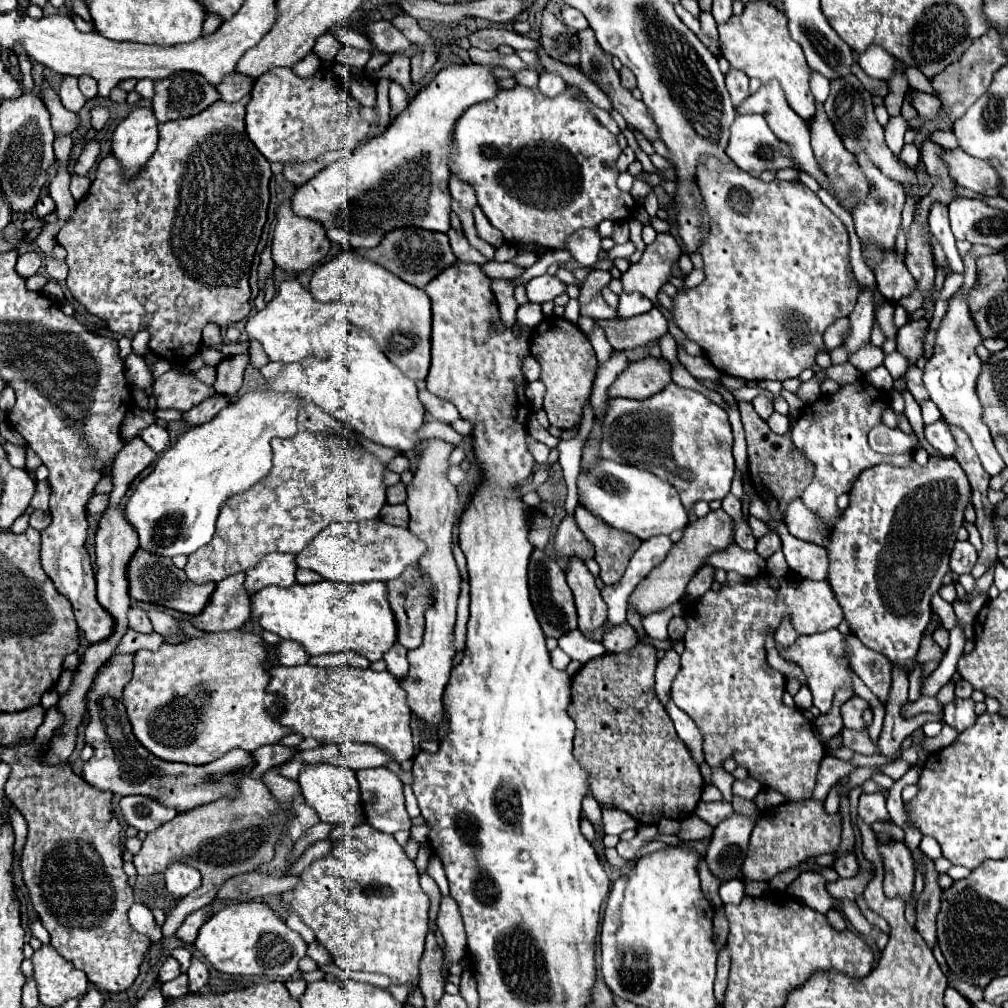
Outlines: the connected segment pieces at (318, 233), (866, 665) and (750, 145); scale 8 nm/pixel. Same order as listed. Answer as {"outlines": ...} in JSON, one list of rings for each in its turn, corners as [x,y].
{"outlines":[[[[290,201],[282,203],[278,209],[278,221],[276,221],[274,241],[272,241],[272,259],[274,259],[276,267],[280,267],[288,273],[302,273],[302,271],[310,269],[314,263],[322,261],[328,251],[330,251],[330,241],[326,237],[324,227],[312,219],[294,215],[290,209]]],[[[848,633],[846,639],[848,647],[844,651],[848,651],[848,663],[852,663],[852,671],[882,703],[886,703],[892,685],[892,663],[878,651],[872,651],[866,645],[862,645],[862,641],[856,635]]],[[[736,115],[732,127],[730,127],[732,135],[730,135],[730,143],[726,149],[726,155],[746,173],[750,173],[752,177],[760,177],[762,171],[778,171],[778,169],[794,169],[800,175],[800,181],[810,187],[812,191],[818,191],[820,185],[816,183],[816,179],[808,177],[808,173],[804,173],[800,169],[800,165],[792,159],[790,147],[784,141],[778,141],[776,135],[770,131],[770,127],[764,123],[764,119],[760,115]]]]}

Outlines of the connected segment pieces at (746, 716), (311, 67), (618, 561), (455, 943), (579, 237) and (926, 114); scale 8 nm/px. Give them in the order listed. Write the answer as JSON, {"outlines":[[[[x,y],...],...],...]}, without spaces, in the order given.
{"outlines":[[[[728,573],[728,585],[724,585],[718,593],[704,593],[700,601],[684,613],[688,623],[688,631],[684,635],[686,649],[682,653],[680,671],[672,681],[672,699],[700,727],[700,733],[704,735],[704,761],[710,767],[722,767],[726,759],[734,759],[748,771],[750,777],[770,789],[776,789],[788,801],[804,801],[812,797],[818,765],[826,755],[826,749],[816,739],[812,723],[802,715],[802,711],[782,703],[786,681],[778,671],[772,671],[766,661],[764,639],[768,633],[776,631],[784,615],[790,615],[796,631],[804,635],[828,631],[838,627],[838,623],[844,619],[842,609],[826,581],[796,579],[794,583],[792,577],[776,579],[768,573],[762,573],[752,583],[744,583],[738,573]]],[[[310,53],[308,57],[304,57],[300,63],[296,63],[294,67],[294,73],[300,75],[300,77],[312,77],[318,69],[320,69],[320,57],[316,53]]],[[[576,507],[574,511],[576,523],[588,541],[596,547],[596,563],[600,565],[600,577],[604,585],[614,585],[624,575],[630,557],[634,555],[640,539],[618,531],[610,525],[600,523],[594,515],[590,515],[584,507]]],[[[448,895],[440,901],[438,913],[438,929],[446,941],[446,955],[444,955],[444,977],[448,975],[448,965],[458,963],[466,955],[466,933],[460,919],[460,911],[456,901]]],[[[578,229],[566,239],[566,249],[580,265],[592,267],[598,261],[598,255],[602,251],[600,233],[596,229]]],[[[914,91],[910,95],[910,105],[916,109],[916,113],[924,119],[934,119],[940,113],[940,101],[928,93],[918,93]]]]}

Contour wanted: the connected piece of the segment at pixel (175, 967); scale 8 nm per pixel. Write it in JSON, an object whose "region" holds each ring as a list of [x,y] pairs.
{"region":[[[168,957],[164,961],[164,965],[160,967],[160,971],[158,971],[158,981],[160,983],[166,983],[166,981],[176,979],[178,975],[180,975],[180,963],[174,957]]]}

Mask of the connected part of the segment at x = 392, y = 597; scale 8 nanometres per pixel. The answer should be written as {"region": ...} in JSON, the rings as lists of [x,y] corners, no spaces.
{"region":[[[420,565],[408,567],[400,579],[392,579],[386,583],[388,601],[396,615],[398,627],[398,643],[406,649],[416,649],[422,643],[424,635],[424,611],[428,609],[428,587],[424,587],[424,579],[420,579]]]}

